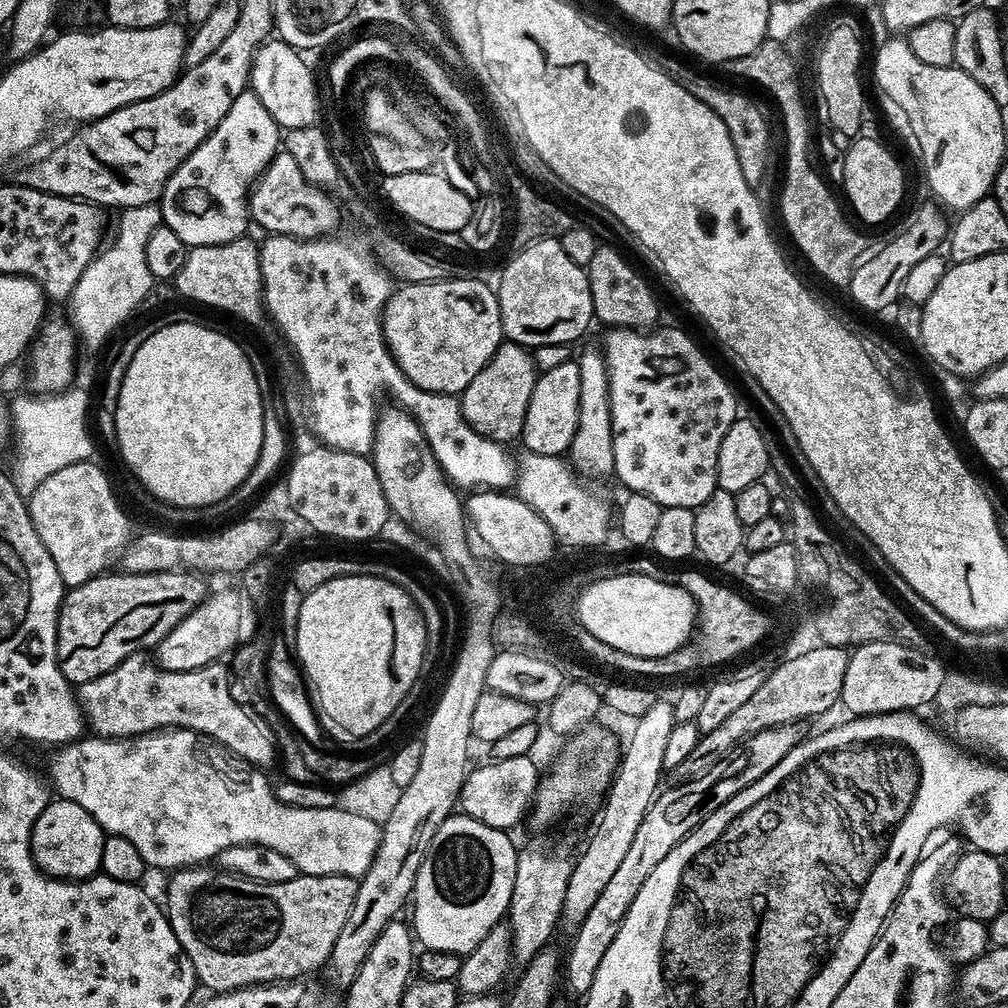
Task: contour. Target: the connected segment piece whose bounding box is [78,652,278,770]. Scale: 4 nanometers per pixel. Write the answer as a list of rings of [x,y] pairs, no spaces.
[[[135,652],[128,656],[112,672],[102,674],[90,682],[79,685],[78,699],[80,709],[84,711],[86,724],[95,735],[113,740],[123,740],[129,736],[141,736],[147,732],[158,732],[166,728],[185,728],[203,736],[209,736],[227,748],[232,755],[251,764],[257,770],[268,770],[272,763],[277,763],[278,749],[273,737],[264,733],[264,728],[251,716],[249,709],[232,693],[230,672],[223,663],[209,664],[206,668],[171,672],[161,668],[151,659],[147,660],[144,652]]]

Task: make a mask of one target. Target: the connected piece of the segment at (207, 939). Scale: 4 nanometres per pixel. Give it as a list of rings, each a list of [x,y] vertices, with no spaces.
[[[193,866],[182,868],[171,873],[172,881],[168,884],[168,904],[166,915],[182,950],[190,958],[196,971],[196,979],[209,989],[209,993],[232,992],[235,988],[249,988],[252,984],[275,984],[289,980],[300,980],[307,972],[315,968],[323,969],[328,963],[328,956],[334,950],[334,942],[338,942],[338,934],[342,934],[342,926],[346,926],[346,918],[354,906],[354,898],[358,894],[358,880],[355,876],[306,876],[297,874],[290,882],[281,884],[263,884],[257,880],[248,880],[235,872],[225,872],[216,866]]]

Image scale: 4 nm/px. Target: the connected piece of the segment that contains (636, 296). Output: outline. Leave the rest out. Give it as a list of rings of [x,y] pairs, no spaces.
[[[597,247],[594,258],[586,265],[590,282],[592,315],[608,328],[648,330],[657,323],[662,305],[656,301],[652,288],[612,248]]]

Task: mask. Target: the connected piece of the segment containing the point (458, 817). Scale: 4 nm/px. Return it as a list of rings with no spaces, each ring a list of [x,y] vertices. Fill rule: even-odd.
[[[463,814],[450,815],[446,822],[442,822],[442,826],[438,826],[438,834],[434,834],[424,852],[410,897],[410,927],[421,949],[430,952],[440,950],[463,958],[474,950],[474,946],[478,946],[478,942],[482,942],[482,938],[486,938],[486,934],[490,934],[495,924],[507,917],[514,890],[518,851],[517,845],[512,845],[508,836],[511,835],[503,828],[486,826],[486,822],[478,822]]]

